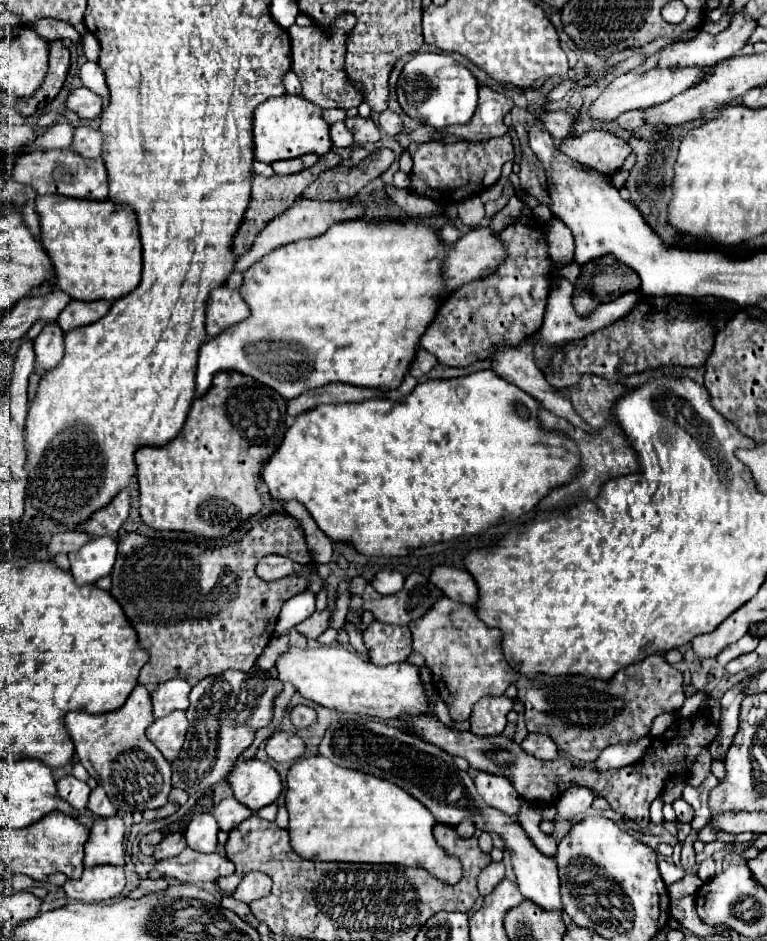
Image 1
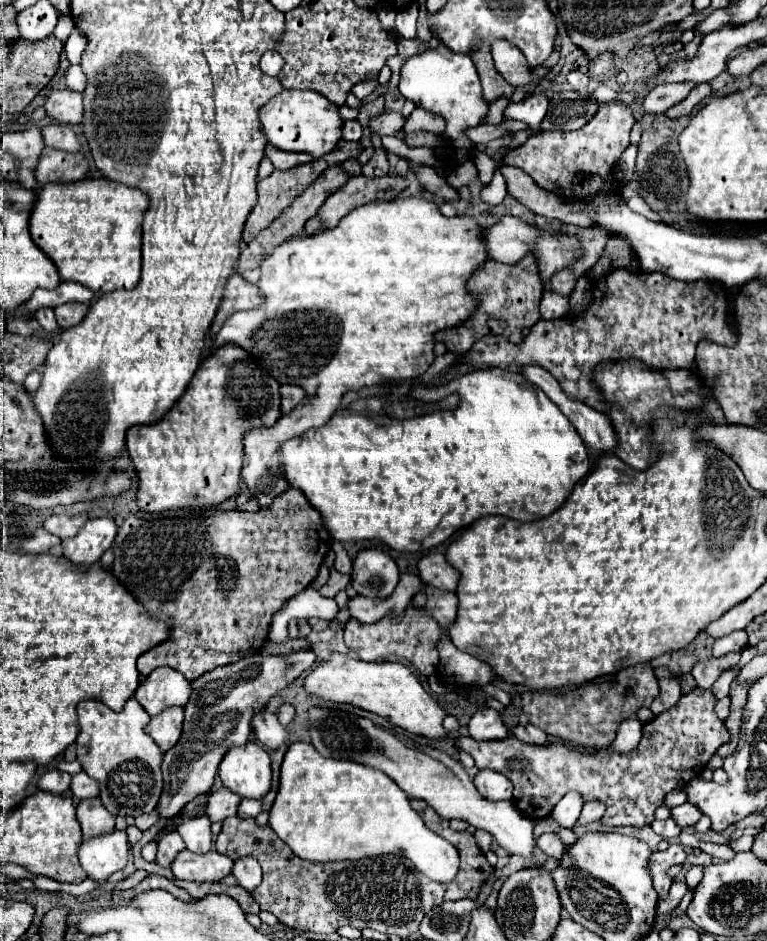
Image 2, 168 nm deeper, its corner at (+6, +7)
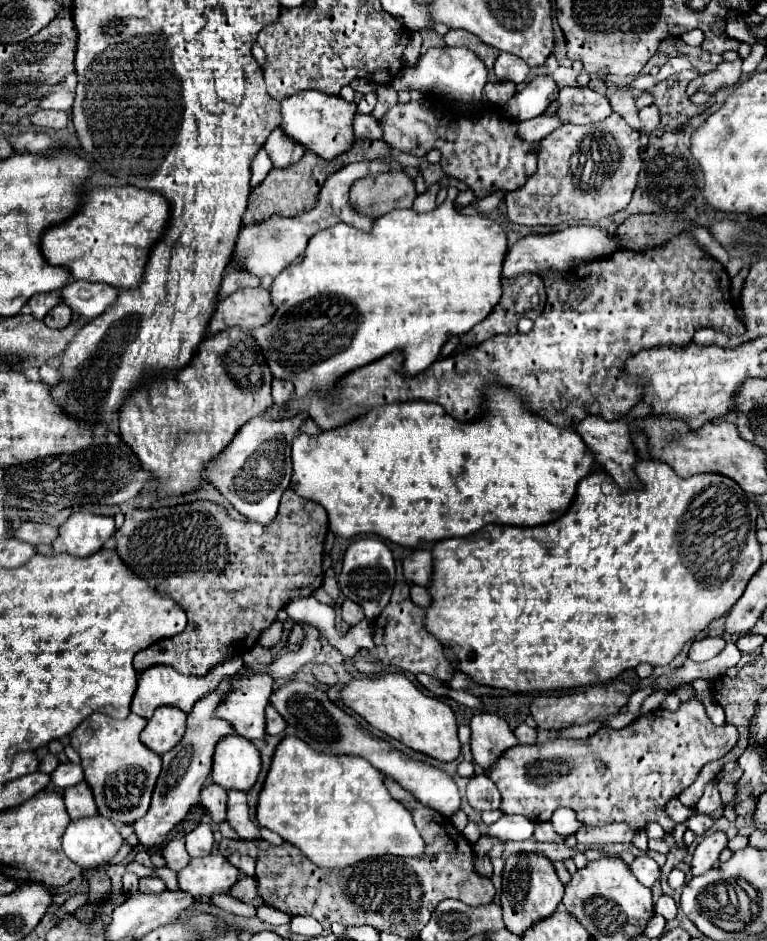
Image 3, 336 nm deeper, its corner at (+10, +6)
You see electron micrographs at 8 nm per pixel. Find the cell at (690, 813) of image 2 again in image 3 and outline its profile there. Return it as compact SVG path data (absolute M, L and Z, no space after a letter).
M694 814L684 824L686 824L688 830L692 830L694 834L700 836L700 834L704 834L706 830L710 830L714 826L714 820L710 816L704 816L704 814Z

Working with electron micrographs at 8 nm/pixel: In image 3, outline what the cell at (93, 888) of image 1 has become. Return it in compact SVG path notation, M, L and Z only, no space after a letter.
M104 816L70 822L62 838L66 856L84 870L100 870L112 864L122 844L124 838L118 828Z

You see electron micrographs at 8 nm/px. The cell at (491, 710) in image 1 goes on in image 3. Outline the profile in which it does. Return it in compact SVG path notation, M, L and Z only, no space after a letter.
M476 714L470 722L470 728L472 728L470 746L474 762L480 764L482 768L484 766L488 768L502 754L502 750L506 752L508 748L518 744L506 720L496 714Z

